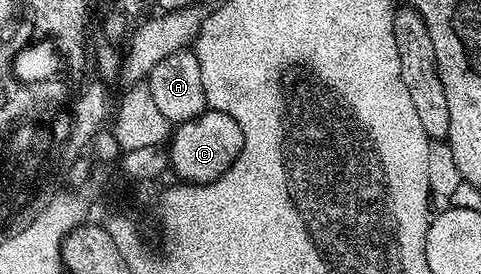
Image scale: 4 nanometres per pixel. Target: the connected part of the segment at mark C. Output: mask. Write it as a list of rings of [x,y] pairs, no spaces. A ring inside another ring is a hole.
[[[207,110],[172,129],[167,140],[172,175],[177,175],[176,179],[186,184],[209,184],[237,161],[242,146],[243,130],[239,130],[239,122],[219,110]]]

